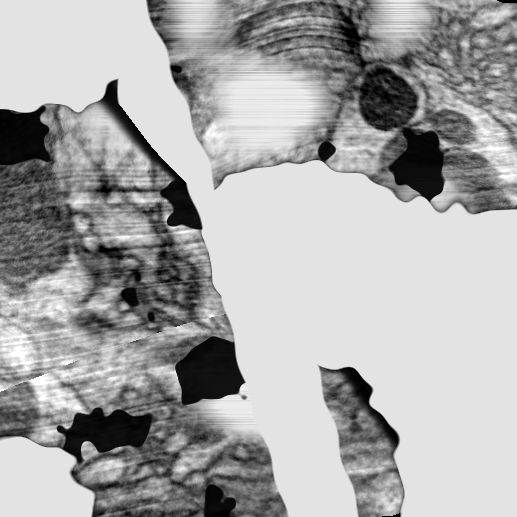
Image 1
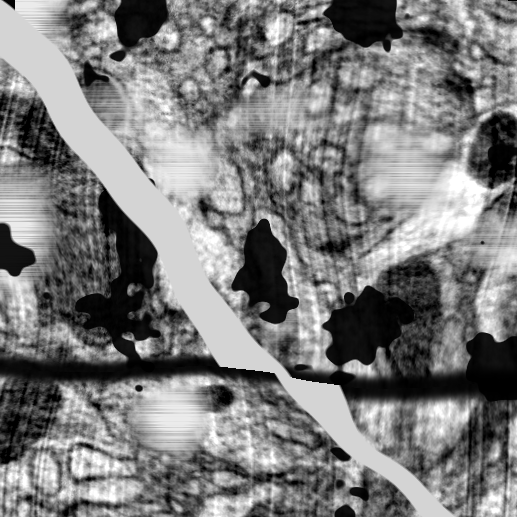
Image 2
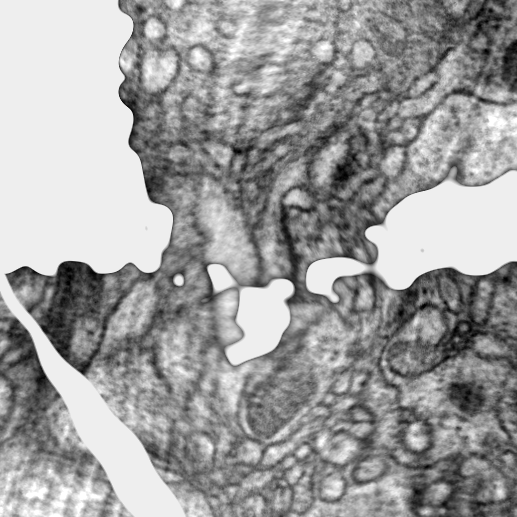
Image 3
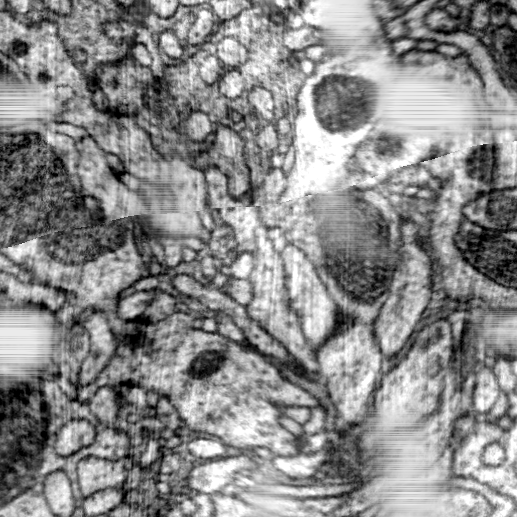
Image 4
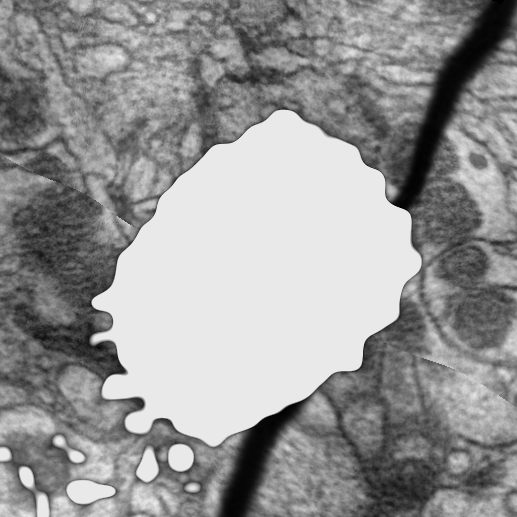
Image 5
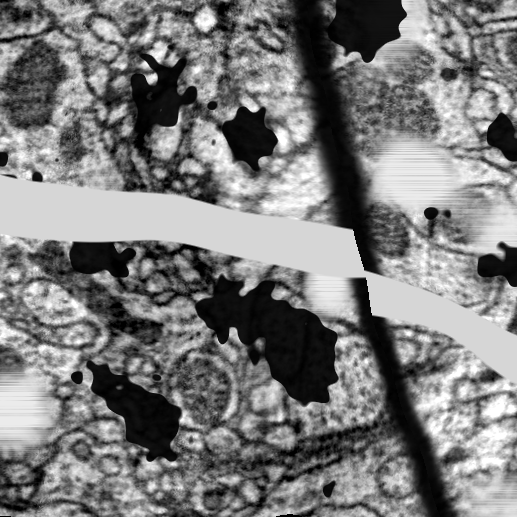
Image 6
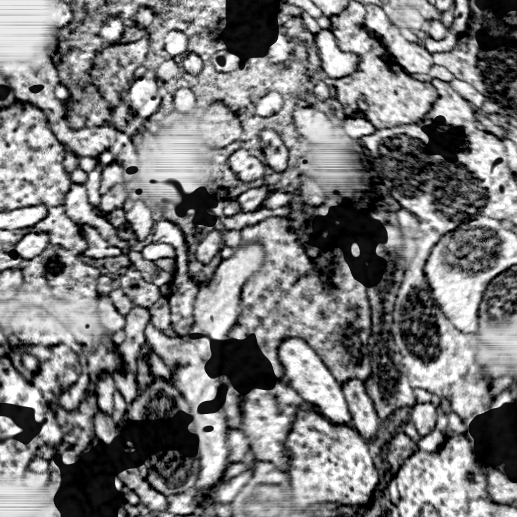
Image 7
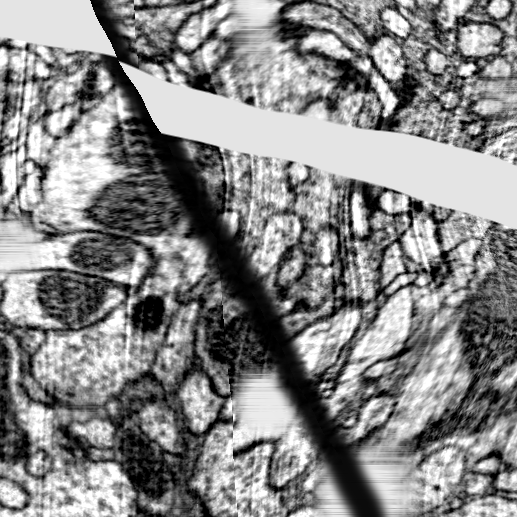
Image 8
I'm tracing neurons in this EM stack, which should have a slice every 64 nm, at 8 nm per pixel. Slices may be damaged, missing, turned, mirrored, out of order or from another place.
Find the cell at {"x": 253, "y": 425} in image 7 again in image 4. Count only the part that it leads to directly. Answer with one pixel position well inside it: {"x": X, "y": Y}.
{"x": 188, "y": 185}

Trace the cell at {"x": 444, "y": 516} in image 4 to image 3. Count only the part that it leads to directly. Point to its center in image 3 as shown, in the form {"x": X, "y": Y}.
{"x": 35, "y": 489}

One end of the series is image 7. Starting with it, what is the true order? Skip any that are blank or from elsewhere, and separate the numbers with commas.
7, 3, 6, 5, 8, 1, 2, 4

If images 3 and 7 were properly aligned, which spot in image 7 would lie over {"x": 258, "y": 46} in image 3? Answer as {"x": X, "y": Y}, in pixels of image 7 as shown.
{"x": 228, "y": 91}

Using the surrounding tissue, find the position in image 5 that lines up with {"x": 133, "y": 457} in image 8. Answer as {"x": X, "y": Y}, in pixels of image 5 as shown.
{"x": 426, "y": 478}

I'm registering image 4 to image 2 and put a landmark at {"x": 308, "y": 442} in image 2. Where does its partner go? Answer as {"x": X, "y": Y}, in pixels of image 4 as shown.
{"x": 297, "y": 416}

